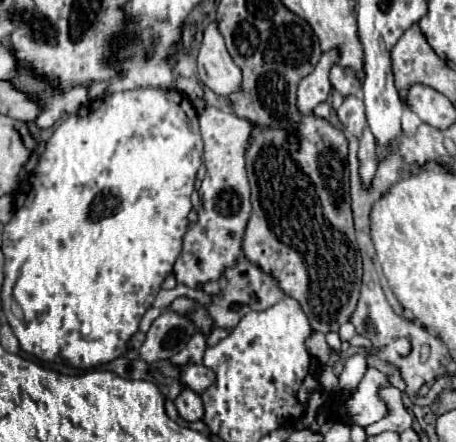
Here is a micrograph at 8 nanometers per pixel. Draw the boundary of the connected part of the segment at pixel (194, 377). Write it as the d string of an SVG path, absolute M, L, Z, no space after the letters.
M203 364L181 366L179 374L181 374L181 384L187 386L187 388L191 388L197 394L201 394L205 388L209 388L209 384L213 384L213 380L215 380L213 370L205 368Z

